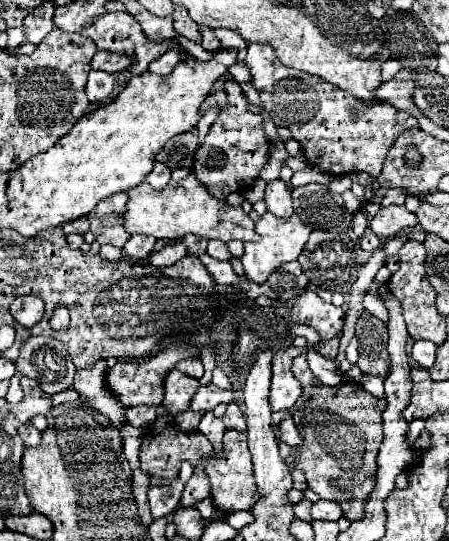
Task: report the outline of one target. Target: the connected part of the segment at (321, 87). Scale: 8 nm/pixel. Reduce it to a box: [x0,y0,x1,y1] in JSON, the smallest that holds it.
[246,44,418,176]

